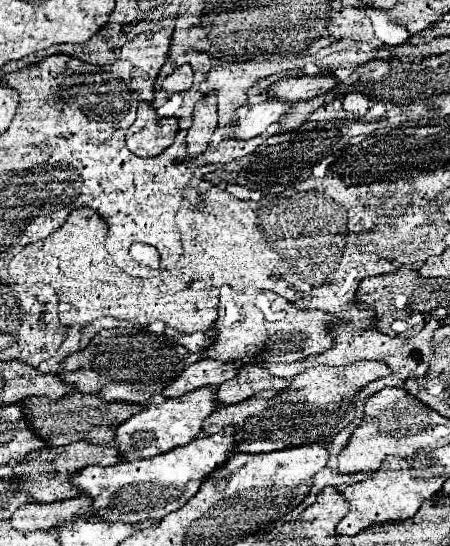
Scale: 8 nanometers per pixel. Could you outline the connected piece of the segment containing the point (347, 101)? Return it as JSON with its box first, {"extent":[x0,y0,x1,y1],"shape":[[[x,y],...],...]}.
{"extent":[343,92,369,118],"shape":[[[349,92],[343,98],[343,108],[361,118],[367,112],[367,108],[369,108],[369,96],[363,94],[363,92]]]}

